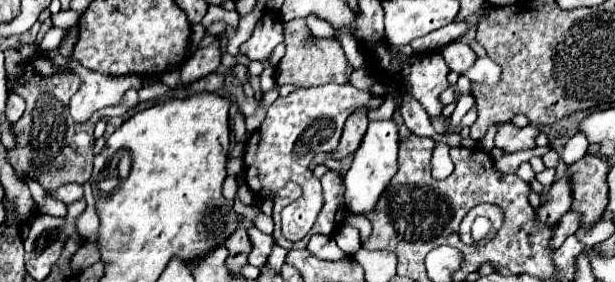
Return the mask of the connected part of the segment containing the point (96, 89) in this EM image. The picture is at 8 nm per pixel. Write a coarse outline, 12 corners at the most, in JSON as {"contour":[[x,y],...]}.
{"contour":[[72,27],[58,51],[82,81],[70,99],[76,123],[120,105],[136,75],[94,73],[72,61],[78,33]]}

